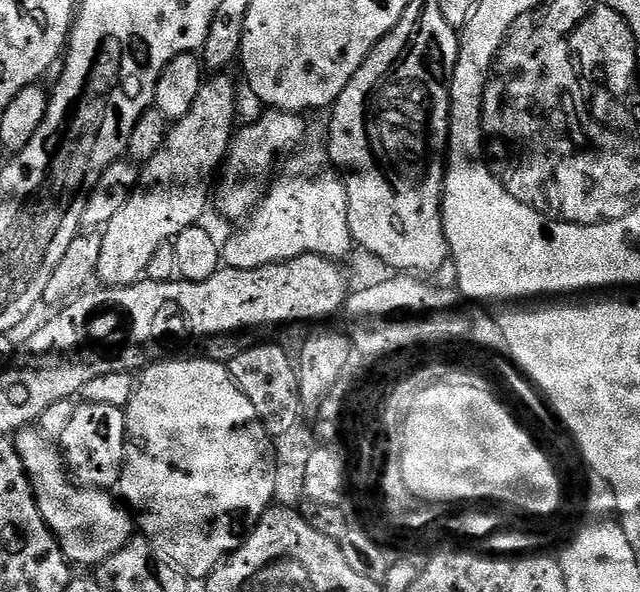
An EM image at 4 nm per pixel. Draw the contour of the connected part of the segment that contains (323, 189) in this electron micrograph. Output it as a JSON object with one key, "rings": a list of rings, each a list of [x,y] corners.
{"rings":[[[288,160],[282,166],[281,172],[274,178],[275,186],[266,190],[265,196],[251,210],[249,216],[238,226],[239,229],[221,245],[221,261],[229,269],[256,269],[272,265],[278,261],[297,259],[297,255],[312,253],[332,259],[343,259],[350,249],[353,249],[351,228],[349,227],[349,203],[347,188],[343,186],[342,176],[338,172],[319,173],[315,165],[307,169],[308,177],[298,177],[299,165]]]}

